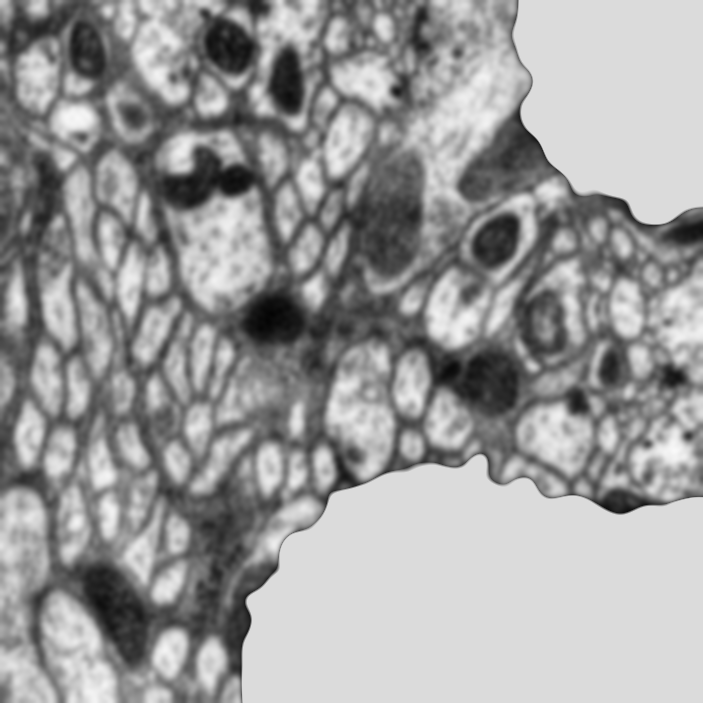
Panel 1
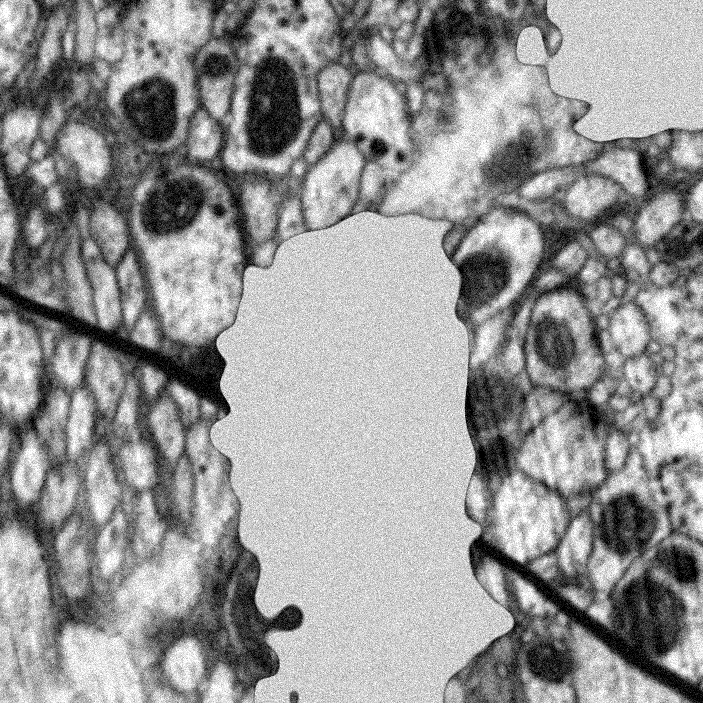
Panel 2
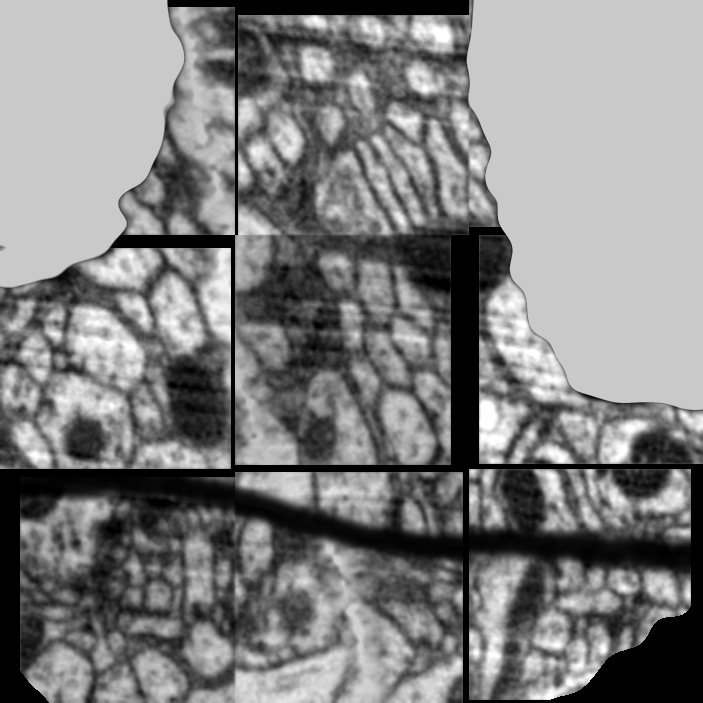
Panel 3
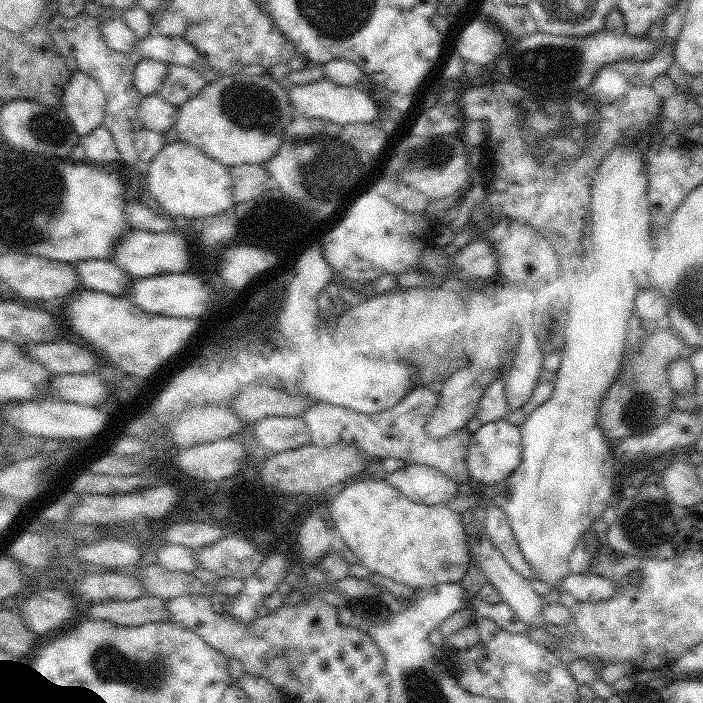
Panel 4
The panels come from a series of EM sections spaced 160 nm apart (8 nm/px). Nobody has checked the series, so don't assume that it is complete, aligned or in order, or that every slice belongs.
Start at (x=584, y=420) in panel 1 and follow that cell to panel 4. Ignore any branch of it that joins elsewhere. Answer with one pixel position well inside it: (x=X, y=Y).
(x=239, y=120)

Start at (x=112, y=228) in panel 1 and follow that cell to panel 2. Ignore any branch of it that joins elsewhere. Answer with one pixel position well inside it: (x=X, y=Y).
(x=103, y=278)

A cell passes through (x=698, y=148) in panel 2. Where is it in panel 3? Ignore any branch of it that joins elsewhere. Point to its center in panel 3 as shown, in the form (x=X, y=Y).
(x=210, y=654)

